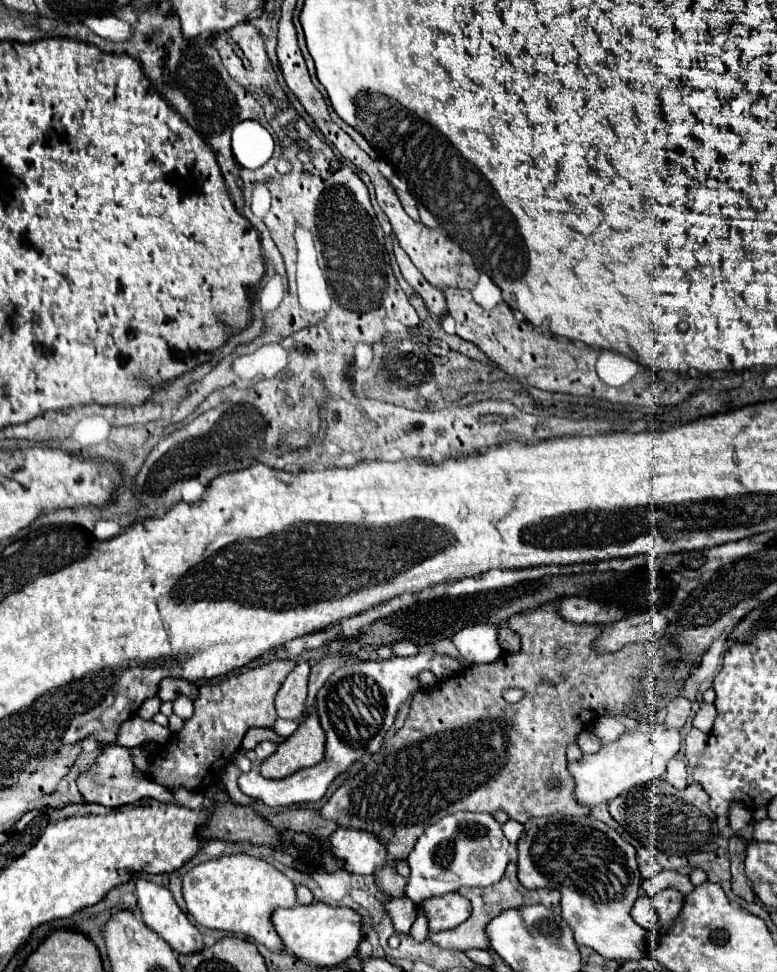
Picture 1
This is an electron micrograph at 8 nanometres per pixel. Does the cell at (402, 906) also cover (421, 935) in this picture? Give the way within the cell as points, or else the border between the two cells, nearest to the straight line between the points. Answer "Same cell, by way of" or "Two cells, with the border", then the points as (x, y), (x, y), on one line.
Two cells, with the border (409, 934), (417, 918), (417, 909)

